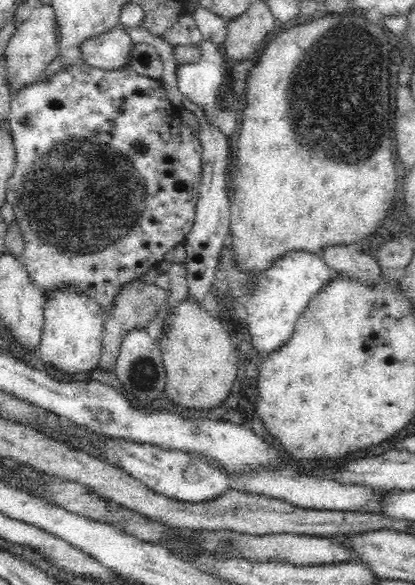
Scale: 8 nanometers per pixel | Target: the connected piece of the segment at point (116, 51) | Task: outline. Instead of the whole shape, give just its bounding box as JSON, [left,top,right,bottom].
[82,26,134,69]

